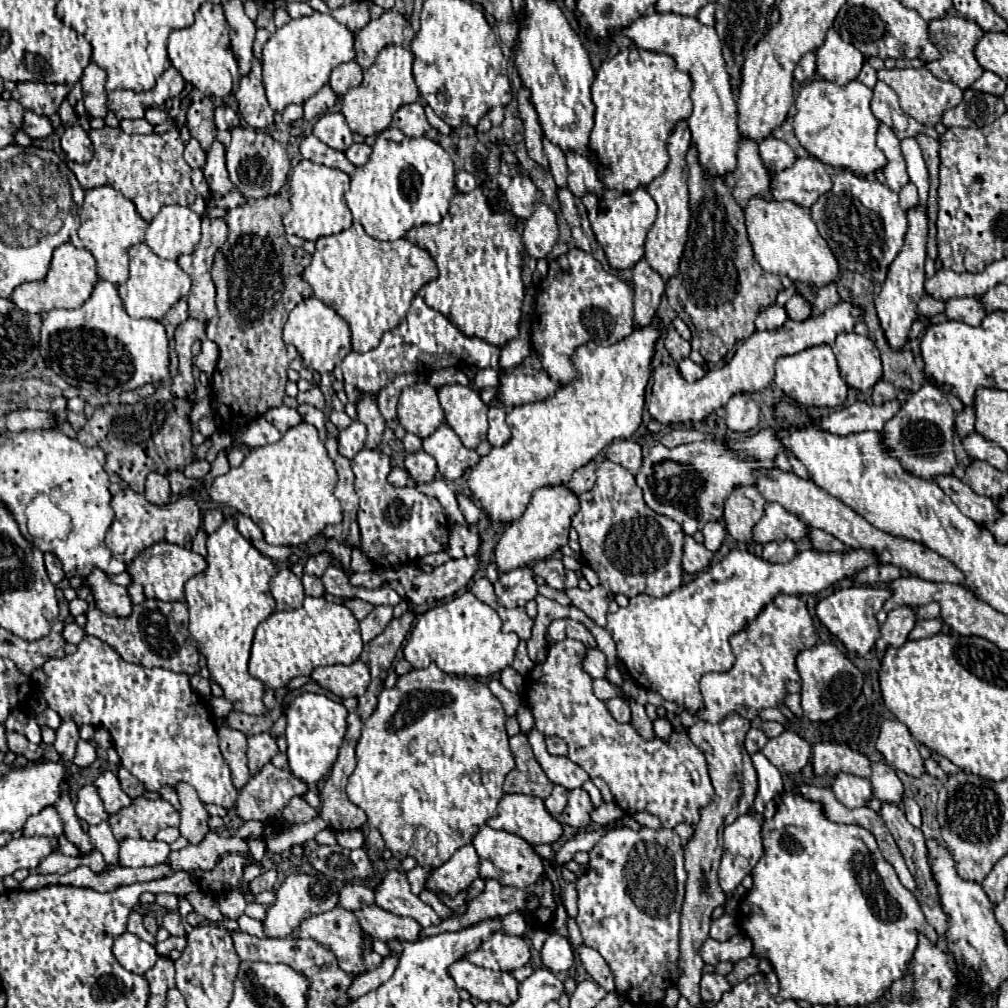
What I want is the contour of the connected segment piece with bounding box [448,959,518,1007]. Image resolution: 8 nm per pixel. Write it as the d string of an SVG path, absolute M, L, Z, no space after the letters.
M466 959L452 963L448 973L456 981L458 989L466 989L480 1001L498 1001L504 1007L516 1001L518 981L510 973L478 967Z

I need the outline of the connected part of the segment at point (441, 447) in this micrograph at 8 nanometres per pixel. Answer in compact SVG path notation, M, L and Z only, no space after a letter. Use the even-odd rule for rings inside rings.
M446 423L424 439L424 451L436 459L438 471L450 481L460 479L480 461L480 455L474 449L464 447L460 437Z

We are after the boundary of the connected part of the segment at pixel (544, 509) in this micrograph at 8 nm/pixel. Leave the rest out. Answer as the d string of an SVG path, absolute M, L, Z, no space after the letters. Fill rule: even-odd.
M564 485L542 487L534 491L524 515L504 531L504 535L496 545L494 555L496 555L498 571L506 573L554 555L562 545L568 543L570 521L576 511L578 511L578 497L570 493Z

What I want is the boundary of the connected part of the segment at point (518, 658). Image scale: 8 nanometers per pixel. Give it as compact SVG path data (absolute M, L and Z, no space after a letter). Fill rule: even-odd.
M520 640L512 667L525 677L531 672L534 666L535 664L528 657L526 642Z

